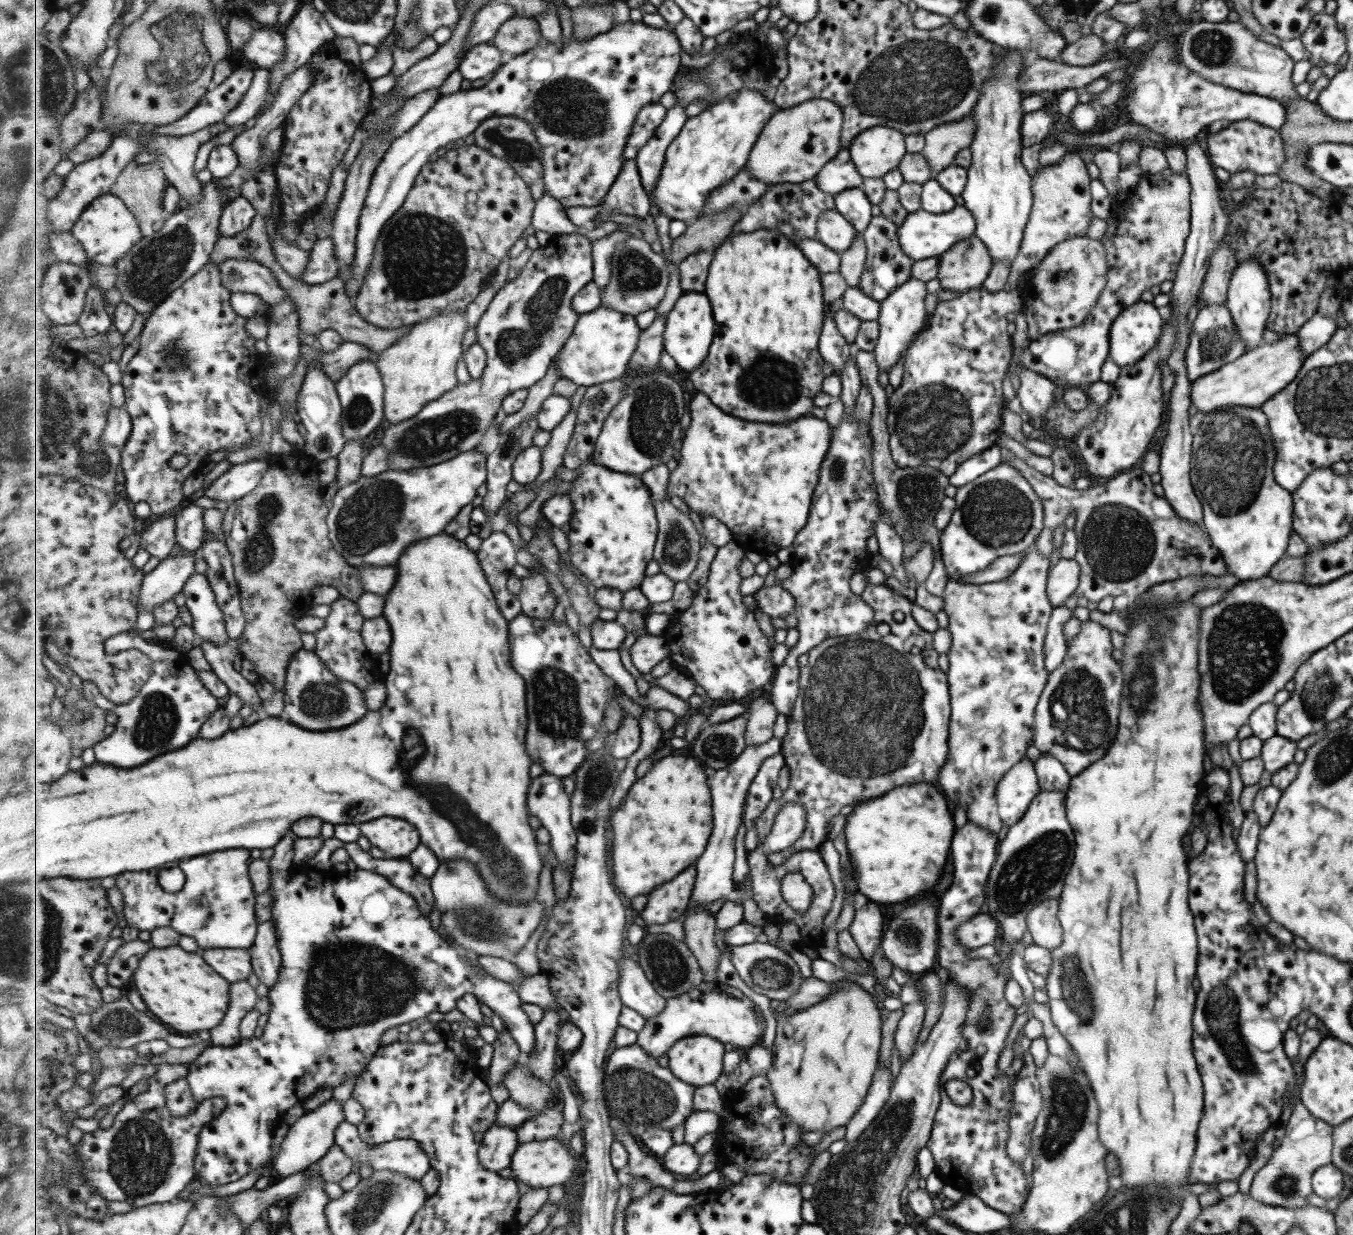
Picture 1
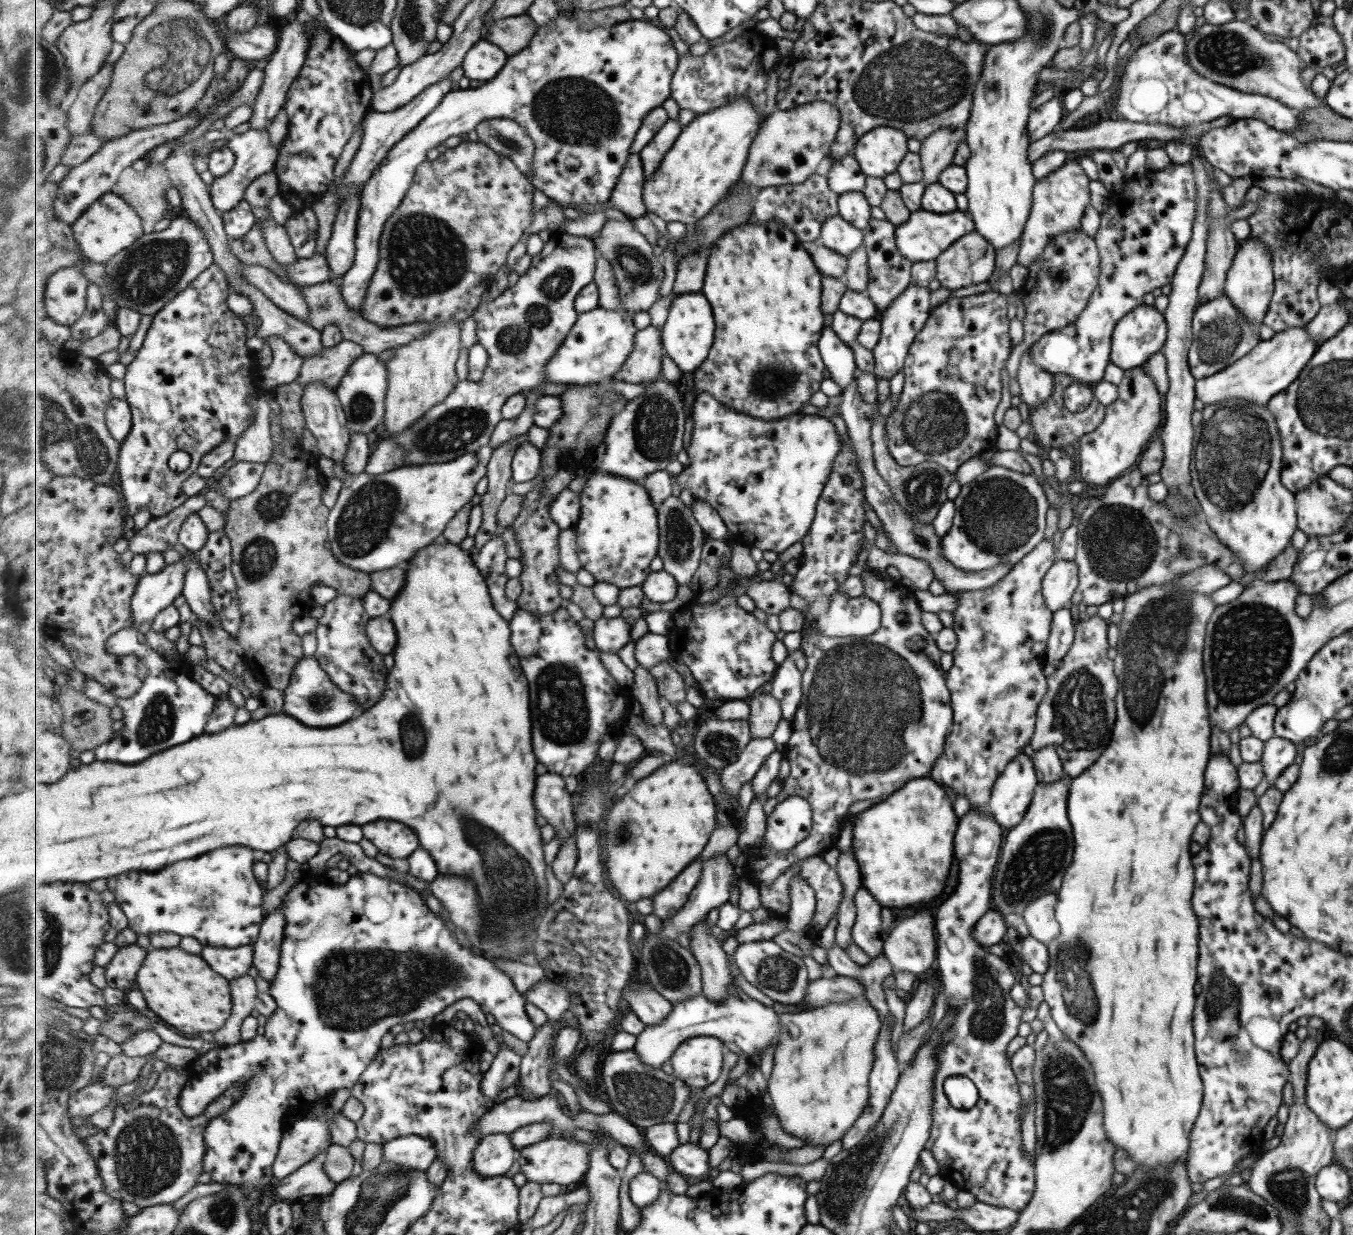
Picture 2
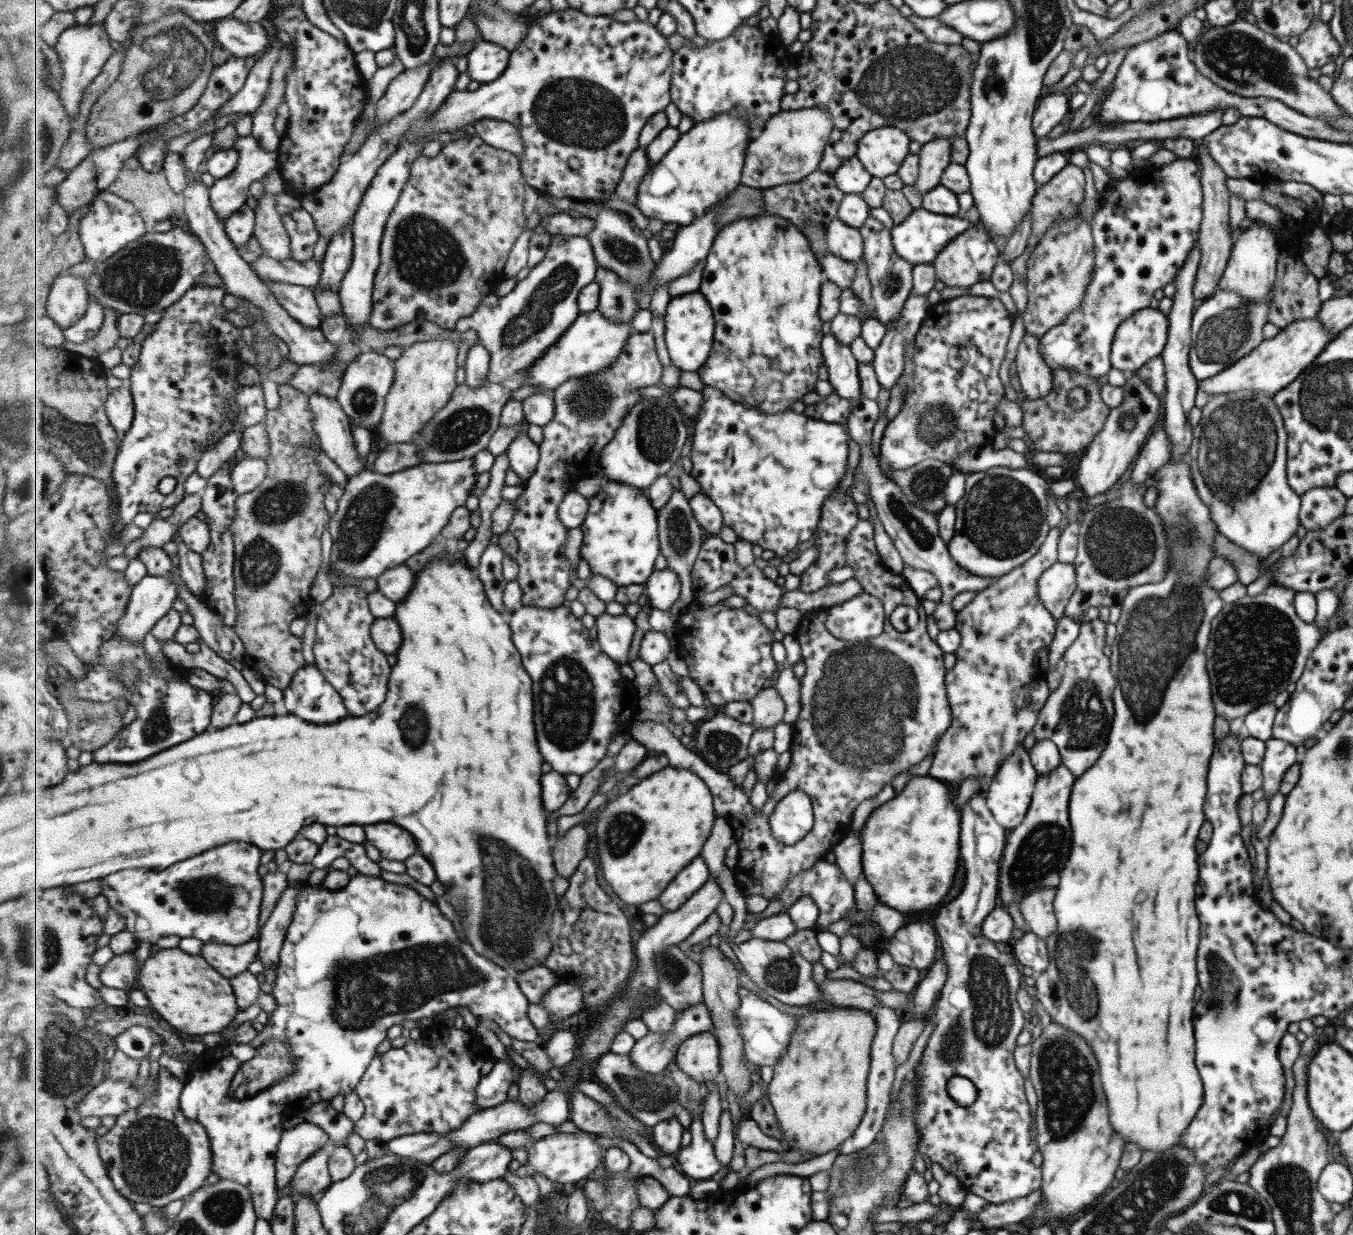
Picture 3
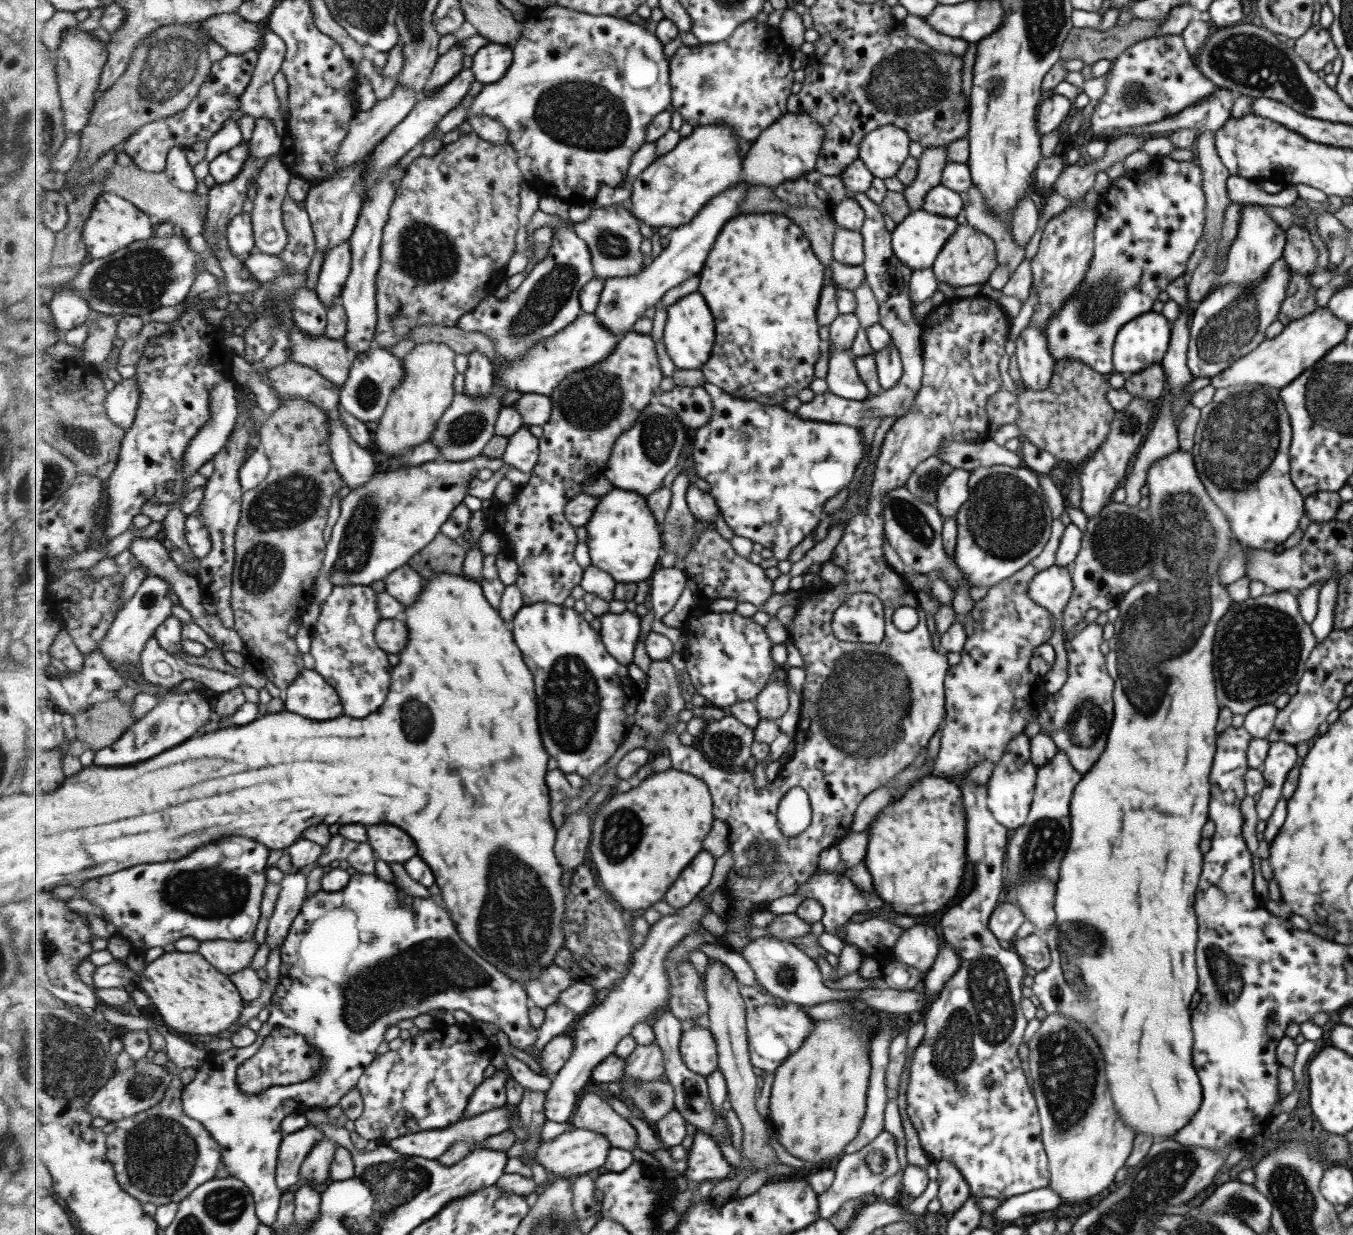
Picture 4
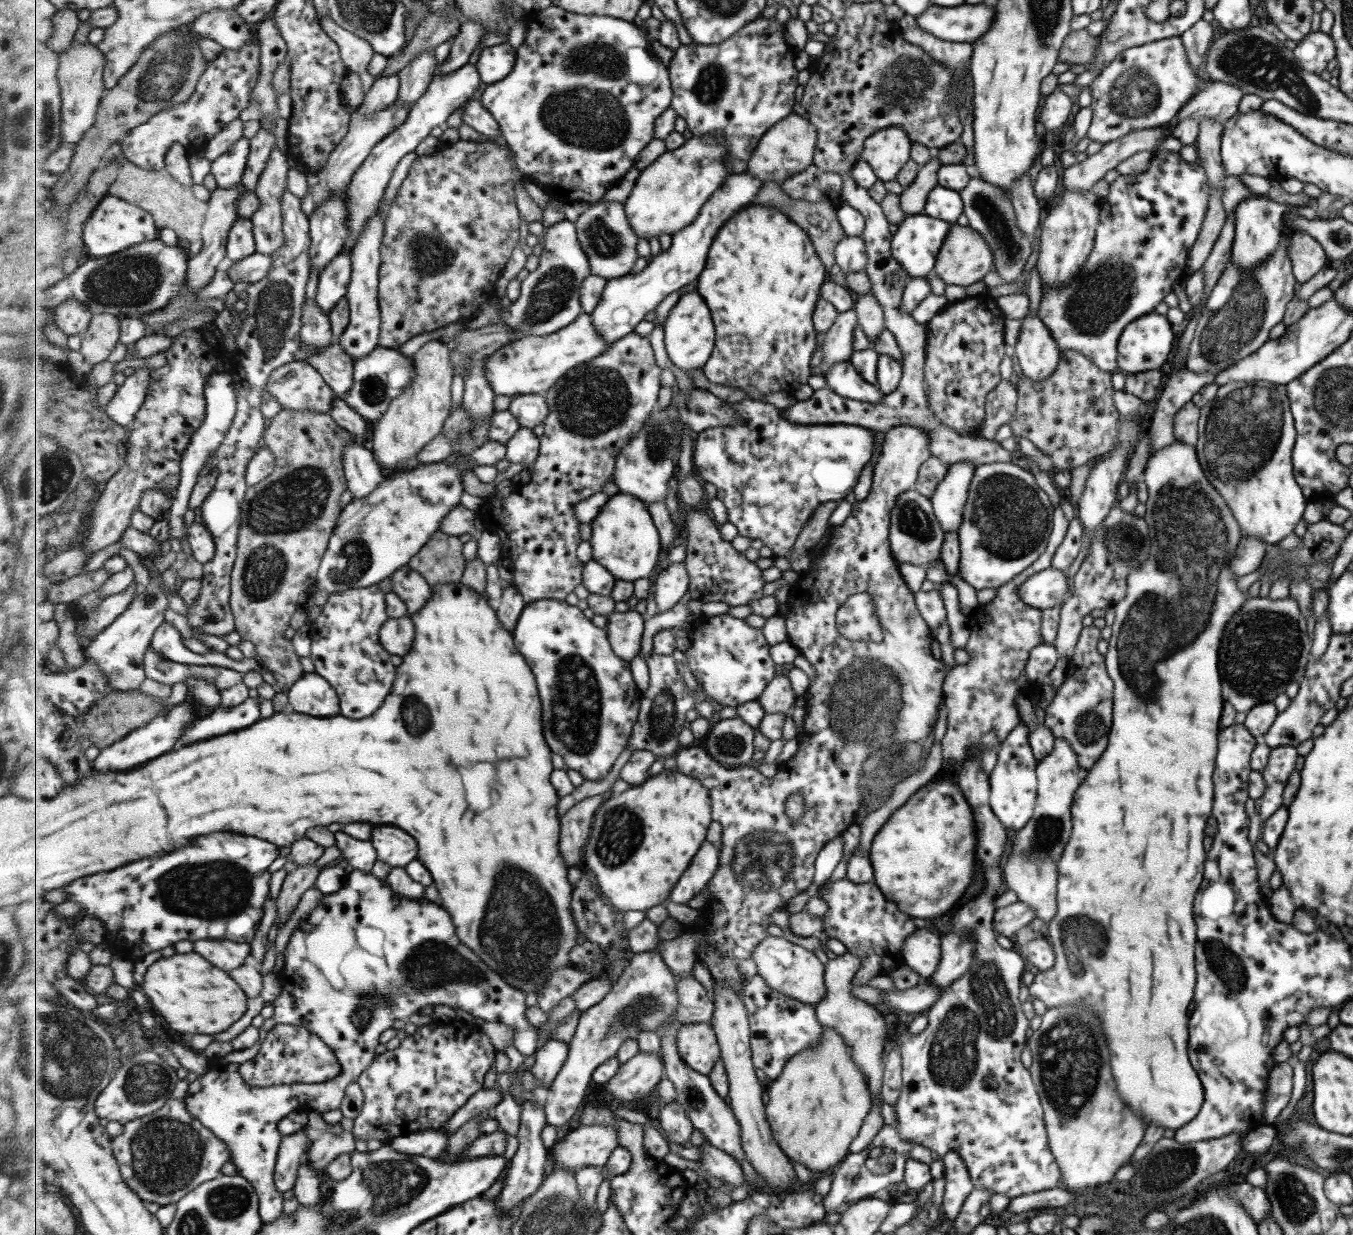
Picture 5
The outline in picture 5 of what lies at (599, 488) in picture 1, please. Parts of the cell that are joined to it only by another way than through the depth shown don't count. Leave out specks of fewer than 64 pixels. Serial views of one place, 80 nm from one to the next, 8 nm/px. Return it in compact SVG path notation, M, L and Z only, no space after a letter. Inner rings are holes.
M618 492L610 496L603 512L592 526L589 542L592 547L592 559L602 564L615 576L616 580L635 582L649 578L657 568L657 562L663 550L660 530L653 521L650 508L644 500L635 495Z

